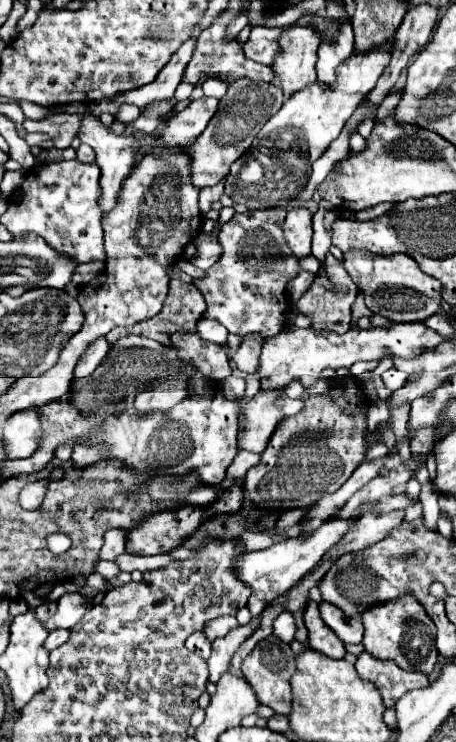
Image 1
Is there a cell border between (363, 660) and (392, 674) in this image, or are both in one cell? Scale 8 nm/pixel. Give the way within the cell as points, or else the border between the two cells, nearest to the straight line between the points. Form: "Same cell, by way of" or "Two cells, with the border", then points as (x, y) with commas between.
Same cell, by way of (378, 669)

